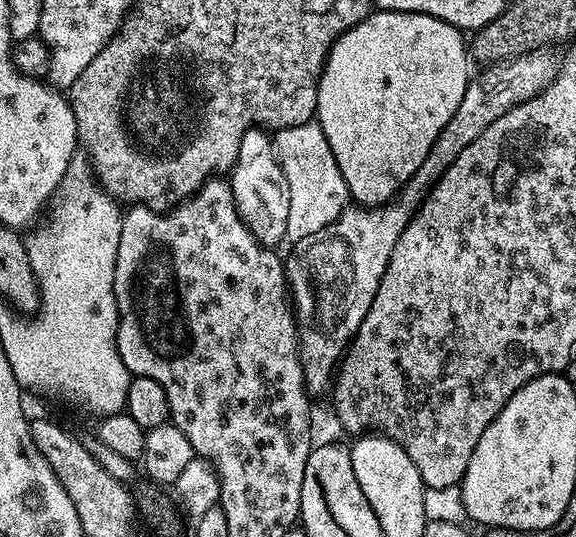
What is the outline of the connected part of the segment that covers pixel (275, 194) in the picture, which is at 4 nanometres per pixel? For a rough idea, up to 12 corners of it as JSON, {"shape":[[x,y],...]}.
{"shape":[[269,133],[243,134],[230,185],[261,246],[279,247],[290,184]]}

